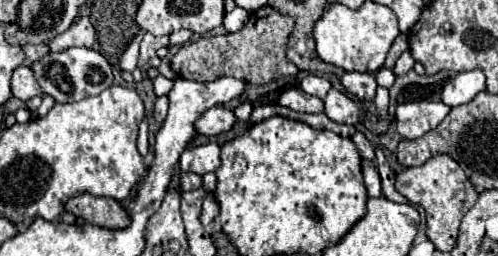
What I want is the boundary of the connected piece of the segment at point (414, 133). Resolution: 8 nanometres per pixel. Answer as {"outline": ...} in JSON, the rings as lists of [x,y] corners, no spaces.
{"outline":[[[410,101],[410,103],[398,103],[394,111],[396,129],[404,139],[418,139],[426,135],[426,131],[432,131],[446,115],[450,107],[446,103],[434,103],[434,101]]]}

